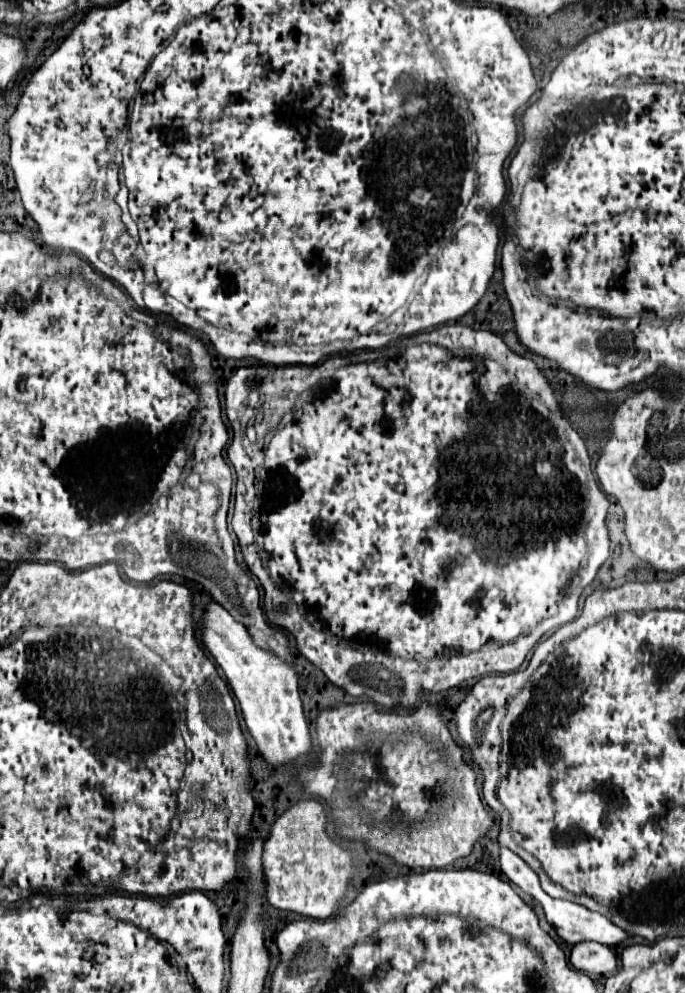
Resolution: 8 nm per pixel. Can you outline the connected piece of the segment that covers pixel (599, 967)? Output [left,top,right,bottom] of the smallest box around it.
[570,941,616,975]

